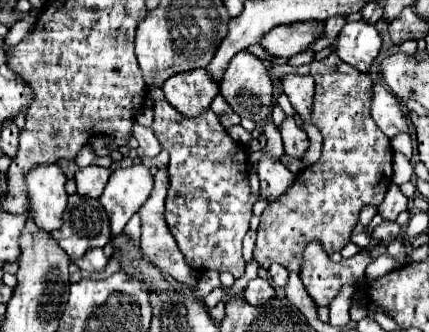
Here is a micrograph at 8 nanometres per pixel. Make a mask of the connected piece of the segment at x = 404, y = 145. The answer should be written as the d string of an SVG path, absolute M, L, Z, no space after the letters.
M408 133L392 139L392 149L398 151L398 153L402 153L408 161L412 161L412 143L410 143L410 135Z

